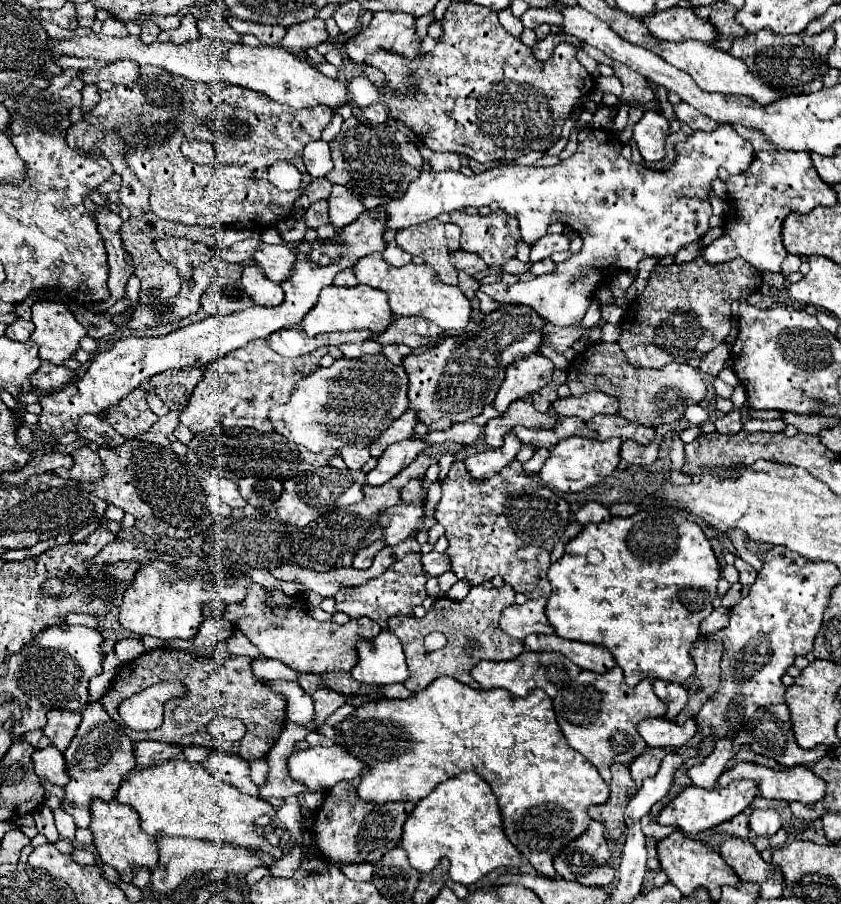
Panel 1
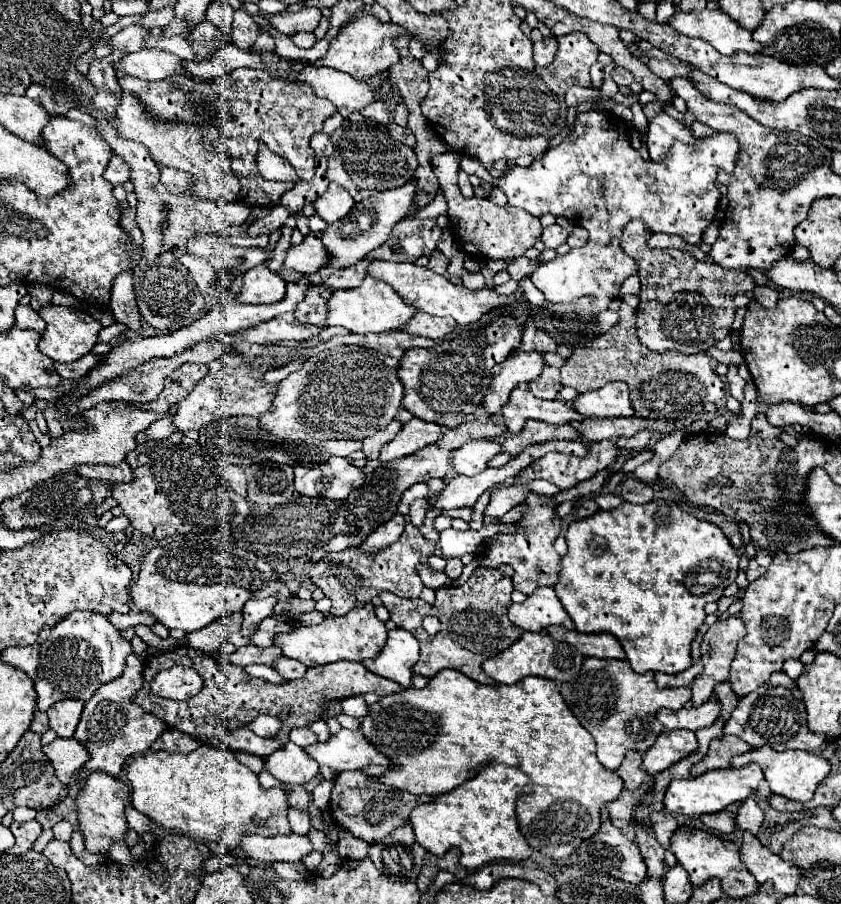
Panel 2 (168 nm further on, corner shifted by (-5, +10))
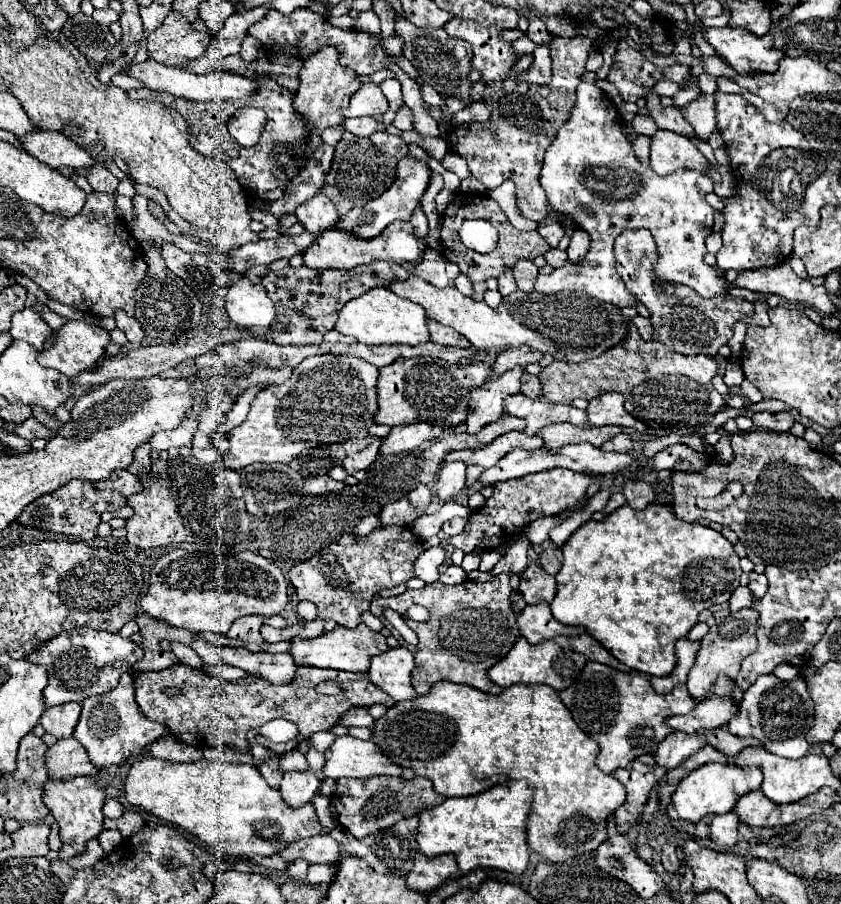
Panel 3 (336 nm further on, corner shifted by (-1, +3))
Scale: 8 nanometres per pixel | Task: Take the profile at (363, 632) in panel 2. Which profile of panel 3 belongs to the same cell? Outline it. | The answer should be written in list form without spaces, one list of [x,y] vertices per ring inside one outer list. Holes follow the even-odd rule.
[[[365,624],[357,628],[343,628],[337,626],[331,632],[323,632],[311,640],[291,640],[289,654],[293,656],[297,666],[317,666],[317,668],[335,668],[335,670],[349,670],[349,672],[367,672],[367,666],[373,656],[387,650],[385,636],[373,632]]]

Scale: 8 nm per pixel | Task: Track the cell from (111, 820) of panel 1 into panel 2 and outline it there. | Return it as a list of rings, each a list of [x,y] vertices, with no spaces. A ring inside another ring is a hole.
[[[89,773],[83,787],[79,789],[77,797],[77,819],[79,819],[79,831],[85,839],[85,849],[89,853],[101,853],[109,851],[111,843],[117,839],[123,839],[127,833],[127,821],[125,821],[125,805],[129,803],[129,789],[119,779],[107,775],[107,773]]]

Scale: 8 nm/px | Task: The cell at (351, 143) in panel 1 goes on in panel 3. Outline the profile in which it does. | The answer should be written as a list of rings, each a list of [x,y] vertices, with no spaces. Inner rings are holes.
[[[345,130],[343,138],[335,146],[333,164],[325,178],[325,184],[321,186],[321,192],[335,202],[341,216],[345,216],[355,206],[365,206],[369,200],[383,194],[395,180],[399,160],[395,160],[393,156],[381,152],[371,144],[373,142],[369,142],[369,138],[359,138]]]

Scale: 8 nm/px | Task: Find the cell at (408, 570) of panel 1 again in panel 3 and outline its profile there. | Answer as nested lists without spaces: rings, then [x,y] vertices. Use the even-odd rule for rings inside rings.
[[[387,526],[373,530],[365,538],[343,534],[309,560],[297,564],[289,572],[289,580],[297,590],[299,600],[317,604],[317,614],[327,620],[335,620],[339,626],[355,628],[361,624],[361,614],[369,610],[375,594],[387,588],[395,588],[413,578],[413,562],[421,552],[421,544],[415,540],[407,526]]]

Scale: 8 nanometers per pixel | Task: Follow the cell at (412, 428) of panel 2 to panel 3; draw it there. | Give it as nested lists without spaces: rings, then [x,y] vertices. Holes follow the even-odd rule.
[[[431,424],[393,426],[391,432],[389,432],[389,436],[383,440],[381,454],[389,456],[389,454],[401,454],[401,452],[415,450],[421,442],[441,438],[441,434],[443,434],[443,428],[431,426]]]

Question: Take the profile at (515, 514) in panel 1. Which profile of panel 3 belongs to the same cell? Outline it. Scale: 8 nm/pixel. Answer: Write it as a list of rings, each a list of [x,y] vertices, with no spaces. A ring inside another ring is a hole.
[[[529,564],[521,574],[521,584],[519,584],[519,592],[523,594],[527,604],[537,604],[541,600],[551,602],[555,596],[555,576],[547,574],[543,570],[541,564]]]

